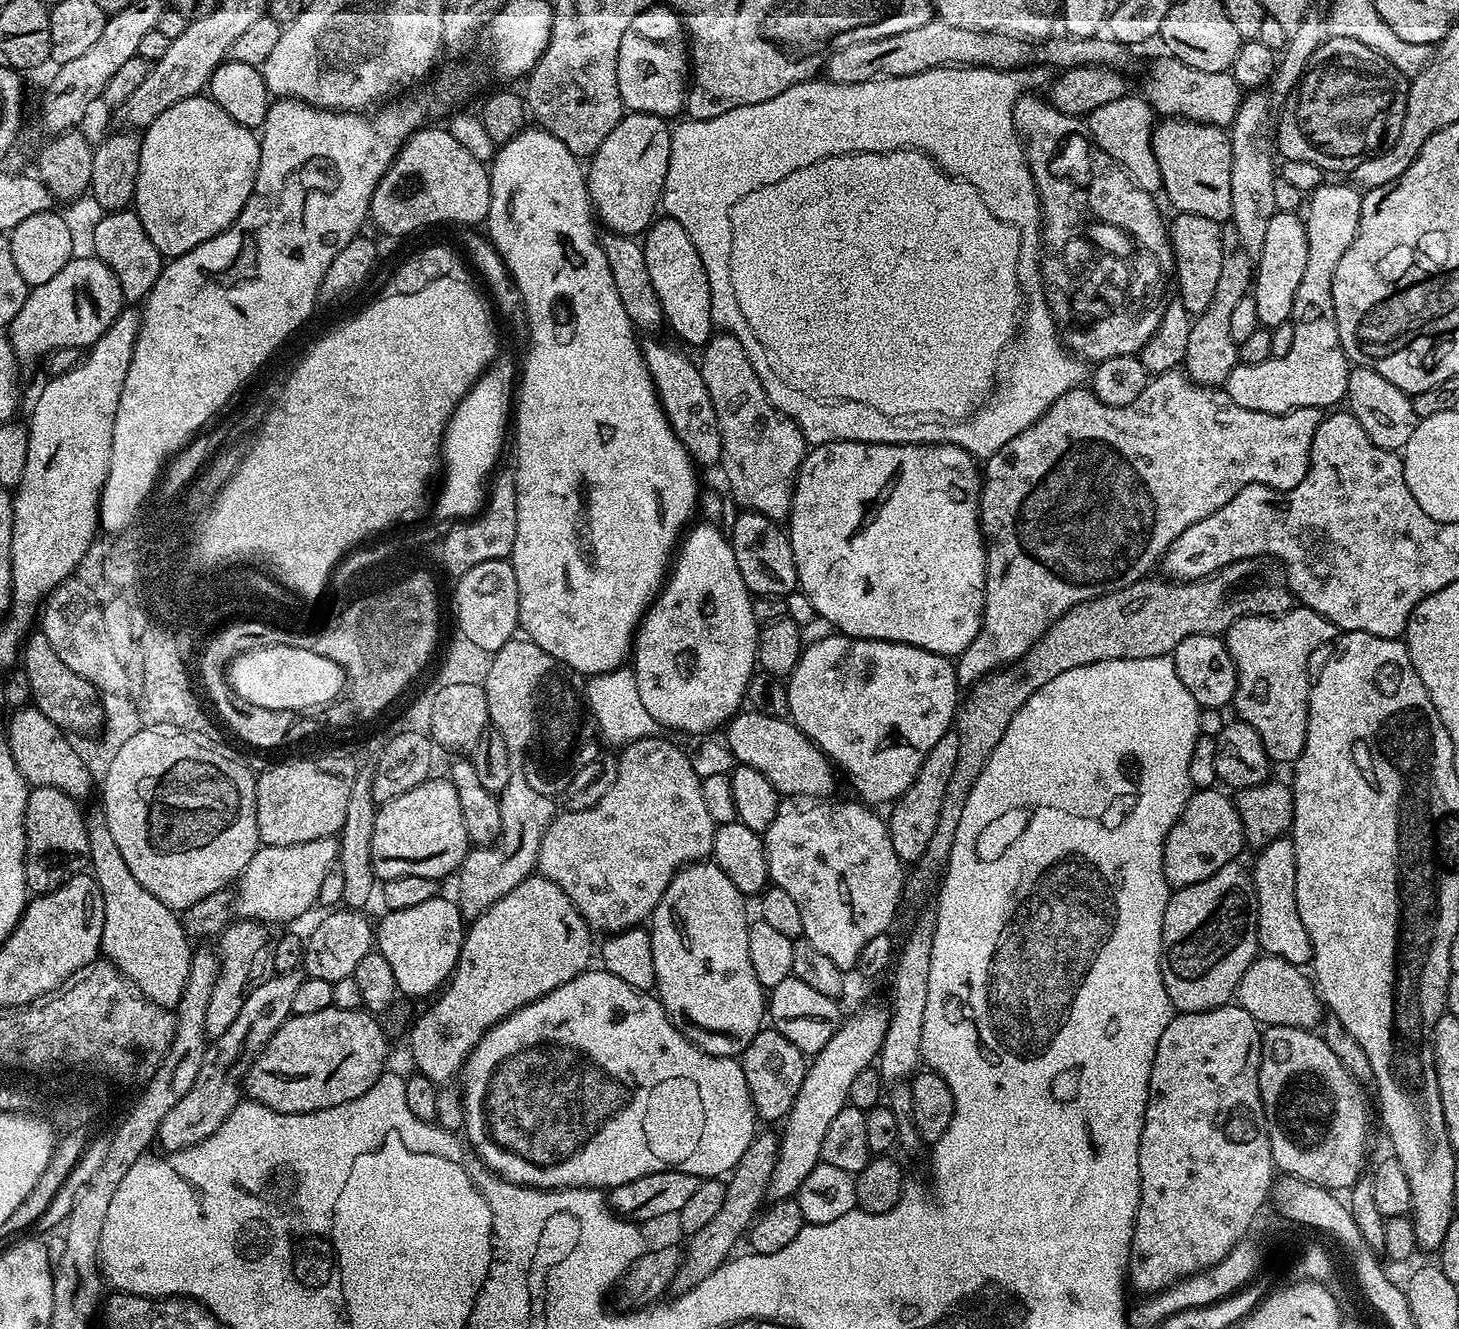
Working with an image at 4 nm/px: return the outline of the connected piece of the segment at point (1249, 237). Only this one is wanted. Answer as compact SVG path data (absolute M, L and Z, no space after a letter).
M1249 91L1241 99L1238 114L1230 126L1230 139L1232 142L1232 173L1230 174L1230 210L1232 211L1232 219L1230 223L1234 226L1234 230L1238 230L1238 238L1242 242L1242 246L1253 258L1259 257L1262 242L1266 238L1266 230L1270 227L1270 218L1274 218L1274 214L1278 211L1278 204L1276 204L1276 180L1278 184L1278 176L1274 171L1274 164L1272 168L1272 156L1268 153L1268 144L1266 141L1260 140L1260 134L1268 124L1268 111L1272 112L1273 108L1267 91Z

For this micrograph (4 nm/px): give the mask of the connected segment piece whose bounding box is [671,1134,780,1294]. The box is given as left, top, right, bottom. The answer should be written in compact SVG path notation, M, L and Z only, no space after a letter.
M760 1134L750 1142L746 1154L742 1154L742 1158L727 1177L724 1185L726 1198L722 1202L722 1210L718 1210L718 1214L714 1214L714 1219L707 1226L702 1226L702 1230L687 1237L688 1249L686 1247L683 1249L680 1269L671 1286L673 1293L688 1292L694 1286L698 1286L702 1278L710 1278L710 1274L724 1267L726 1261L733 1255L732 1247L739 1240L741 1243L745 1239L748 1229L752 1227L752 1221L765 1207L779 1149L780 1142L775 1135L772 1137Z

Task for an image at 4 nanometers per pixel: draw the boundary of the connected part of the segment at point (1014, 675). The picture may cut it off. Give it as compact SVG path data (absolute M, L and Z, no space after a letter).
M1268 558L1239 560L1201 580L1152 579L1145 578L1117 592L1074 606L1044 631L1040 641L1021 660L989 672L967 689L968 697L965 700L963 697L954 721L958 762L954 762L954 774L950 774L946 798L942 798L942 814L938 814L938 826L934 826L926 854L916 861L907 877L906 884L911 891L912 888L918 892L930 887L948 867L954 834L966 807L966 798L970 798L970 790L974 790L974 782L978 782L978 774L982 774L990 754L994 754L994 746L1002 742L1002 734L1006 734L1006 726L1010 726L1016 711L1035 692L1042 690L1050 678L1103 660L1168 656L1182 638L1194 634L1220 636L1243 616L1281 616L1294 606L1283 567Z

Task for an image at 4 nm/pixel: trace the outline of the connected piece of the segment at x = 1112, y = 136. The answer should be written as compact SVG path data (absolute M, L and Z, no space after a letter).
M1125 94L1114 102L1106 102L1106 106L1098 106L1086 118L1092 141L1106 154L1116 159L1117 164L1128 173L1128 177L1140 187L1143 192L1153 194L1161 191L1160 171L1152 149L1152 129L1154 113L1143 95Z

